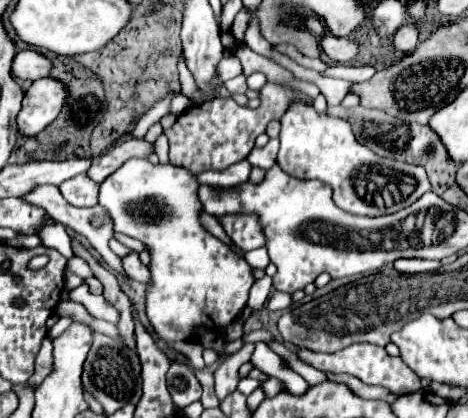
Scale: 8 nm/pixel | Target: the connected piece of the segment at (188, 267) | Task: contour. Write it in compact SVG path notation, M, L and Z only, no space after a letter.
M130 159L118 171L114 171L100 185L100 205L108 211L114 221L114 231L122 231L128 237L142 241L150 251L150 283L146 285L146 317L154 333L166 343L174 341L196 341L198 329L206 327L212 331L226 329L238 313L246 307L250 289L256 281L252 275L254 269L266 269L270 259L264 247L242 253L232 251L212 233L208 233L200 223L200 213L204 207L198 199L198 179L190 169L176 167L170 163L170 171L154 171L154 165L148 159Z

